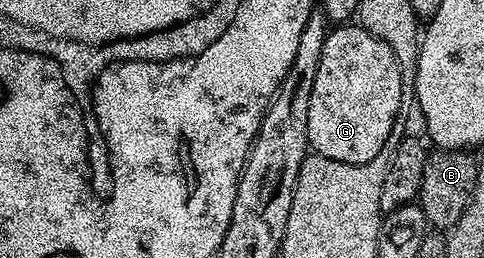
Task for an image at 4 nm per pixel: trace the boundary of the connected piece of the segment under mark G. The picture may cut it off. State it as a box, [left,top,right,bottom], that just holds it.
[306,25,406,165]

